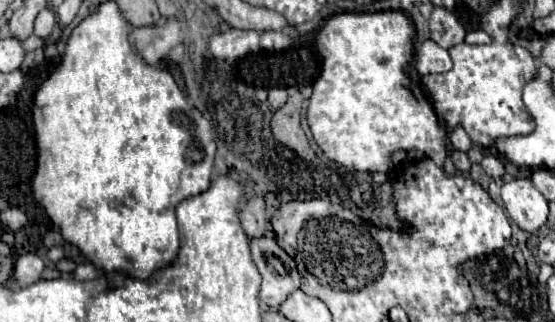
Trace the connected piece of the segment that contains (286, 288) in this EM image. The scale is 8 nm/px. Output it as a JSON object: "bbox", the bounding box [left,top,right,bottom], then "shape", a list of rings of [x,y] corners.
{"bbox":[249,238,299,306],"shape":[[[249,238],[251,258],[263,278],[259,298],[271,306],[279,304],[299,288],[299,272],[295,260],[275,242],[275,238]]]}

